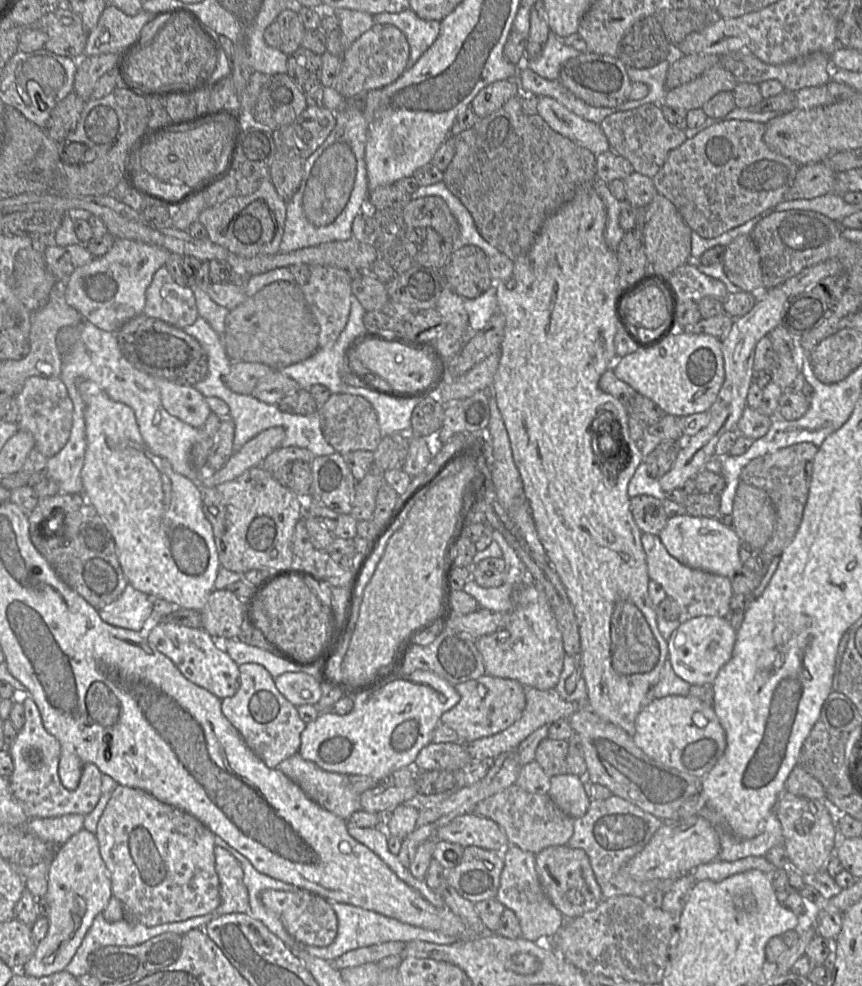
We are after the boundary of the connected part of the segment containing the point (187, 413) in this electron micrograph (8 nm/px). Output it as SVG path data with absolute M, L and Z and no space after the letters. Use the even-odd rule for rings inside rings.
M166 379L156 380L165 410L194 428L200 429L211 414L206 397L193 386L178 385Z

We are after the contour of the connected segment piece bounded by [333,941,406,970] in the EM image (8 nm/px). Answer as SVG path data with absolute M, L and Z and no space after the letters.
M390 941L363 948L350 950L334 960L335 968L341 970L360 966L369 962L378 963L383 958L399 955L405 949L406 943Z

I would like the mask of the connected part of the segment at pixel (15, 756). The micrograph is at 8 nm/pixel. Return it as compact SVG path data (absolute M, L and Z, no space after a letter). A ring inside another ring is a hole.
M26 696L23 700L24 725L18 730L14 742L5 748L9 751L14 765L13 773L9 777L14 798L30 819L52 818L67 814L87 815L95 808L102 795L102 773L94 764L85 764L77 788L66 789L58 774L60 743L44 728L40 711L34 700L30 696Z

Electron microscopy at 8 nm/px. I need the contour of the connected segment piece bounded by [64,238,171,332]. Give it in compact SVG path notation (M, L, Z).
M116 238L107 254L96 257L90 263L77 268L72 273L68 283L64 286L65 299L71 307L83 316L84 320L106 332L116 332L128 321L143 314L146 290L156 271L165 266L170 254L171 252L160 246Z

